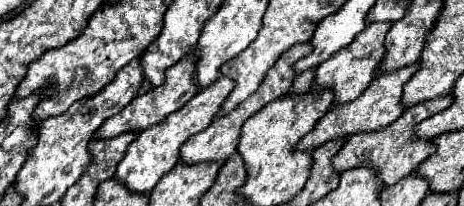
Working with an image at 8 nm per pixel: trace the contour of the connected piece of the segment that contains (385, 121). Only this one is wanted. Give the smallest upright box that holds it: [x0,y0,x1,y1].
[298,63,420,151]

